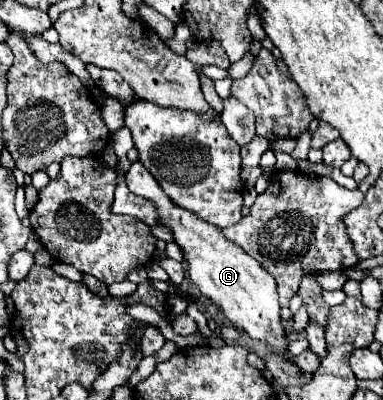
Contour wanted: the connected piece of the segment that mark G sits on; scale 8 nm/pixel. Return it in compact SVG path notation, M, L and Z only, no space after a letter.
M139 161L131 165L125 181L131 193L153 201L153 205L157 207L159 225L167 227L173 235L173 241L181 247L189 277L201 289L201 293L207 295L223 311L223 315L235 327L243 329L249 338L267 341L273 353L279 353L287 359L289 355L287 337L283 333L281 319L279 319L281 307L277 301L275 279L253 257L249 257L243 249L239 249L233 241L229 241L217 225L203 221L195 213L173 205L173 201L165 195L165 191L159 187L153 175Z

